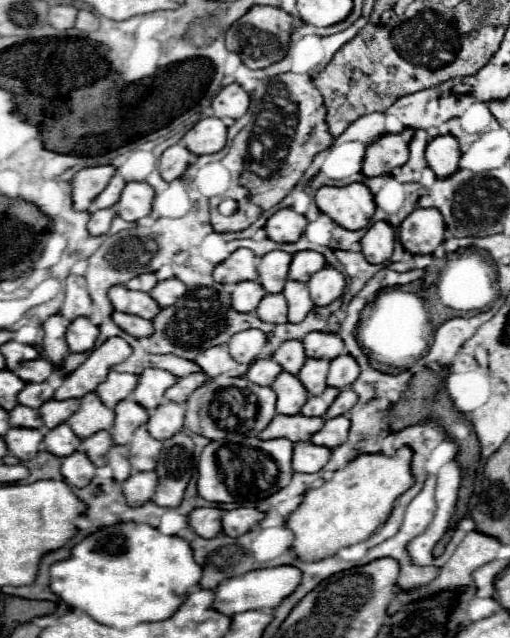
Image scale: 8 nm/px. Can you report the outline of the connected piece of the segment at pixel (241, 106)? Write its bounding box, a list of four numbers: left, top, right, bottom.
[211,84,249,120]

